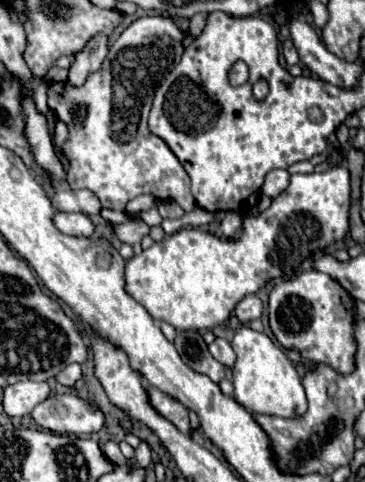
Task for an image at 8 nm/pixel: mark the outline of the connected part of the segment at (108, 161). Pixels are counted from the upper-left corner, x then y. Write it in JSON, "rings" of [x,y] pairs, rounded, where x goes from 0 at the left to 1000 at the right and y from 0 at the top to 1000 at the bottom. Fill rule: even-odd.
{"rings":[[[384,35],[384,39],[373,39],[356,56],[345,56],[345,60],[329,68],[329,77],[301,93],[301,106],[296,106],[296,118],[290,118],[290,127],[285,127],[279,147],[247,156],[225,180],[197,180],[186,168],[175,168],[175,172],[137,172],[137,180],[132,180],[132,222],[153,230],[159,247],[170,247],[170,251],[186,259],[186,272],[192,272],[186,293],[170,301],[170,317],[192,330],[192,351],[186,351],[186,371],[181,371],[192,392],[247,392],[247,396],[274,413],[279,429],[290,429],[290,434],[318,434],[318,438],[334,438],[340,425],[345,425],[356,413],[367,413],[367,409],[378,409],[378,405],[400,405],[400,400],[411,400],[411,405],[422,405],[422,409],[433,409],[433,413],[477,413],[504,438],[526,438],[526,434],[537,429],[537,425],[532,425],[532,409],[526,409],[526,400],[521,400],[521,367],[515,367],[515,359],[504,355],[504,346],[493,342],[493,334],[482,330],[482,322],[471,317],[471,309],[460,309],[460,301],[455,301],[438,284],[416,280],[416,272],[405,268],[400,251],[389,251],[389,243],[405,243],[405,234],[411,234],[416,201],[422,201],[427,180],[455,164],[455,147],[460,147],[460,106],[466,106],[466,135],[482,131],[482,127],[499,118],[499,106],[504,106],[499,81],[504,81],[504,68],[477,52],[477,44],[471,44],[466,35]]]}

